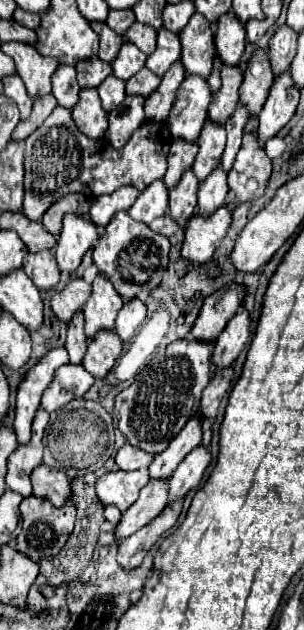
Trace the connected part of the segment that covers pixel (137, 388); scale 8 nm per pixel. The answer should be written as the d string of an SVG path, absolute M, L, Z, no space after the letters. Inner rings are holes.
M193 337L167 345L165 355L153 355L137 373L133 385L115 397L119 429L131 445L159 455L167 449L181 427L197 415L201 393L213 375L213 345L215 341L193 341Z

